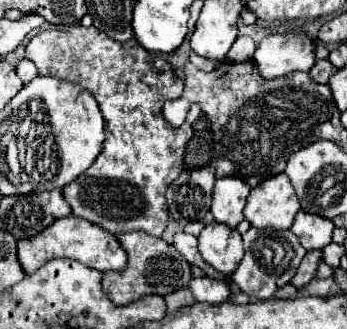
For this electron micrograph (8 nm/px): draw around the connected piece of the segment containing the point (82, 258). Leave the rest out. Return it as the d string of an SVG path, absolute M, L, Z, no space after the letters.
M73 214L67 216L67 218L55 220L51 226L47 226L47 230L39 232L33 238L17 240L17 258L19 258L25 274L33 274L37 268L41 268L45 262L49 262L53 258L71 258L71 260L83 262L89 268L95 268L99 272L123 270L123 266L127 262L127 254L115 242L113 234L107 234L103 228L93 226L91 222L87 222L83 218L77 218Z

